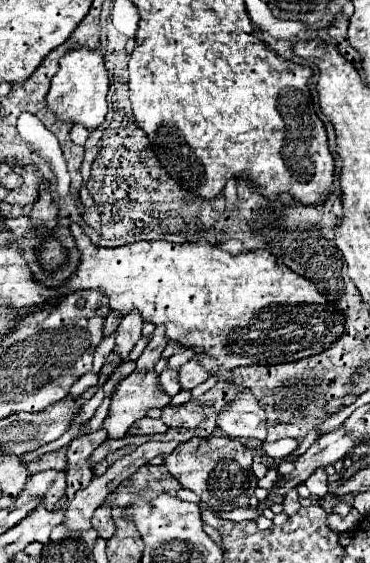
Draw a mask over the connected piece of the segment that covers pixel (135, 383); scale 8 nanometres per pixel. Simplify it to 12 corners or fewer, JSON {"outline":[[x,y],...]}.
{"outline":[[153,369],[119,383],[103,427],[121,439],[149,409],[171,397]]}

